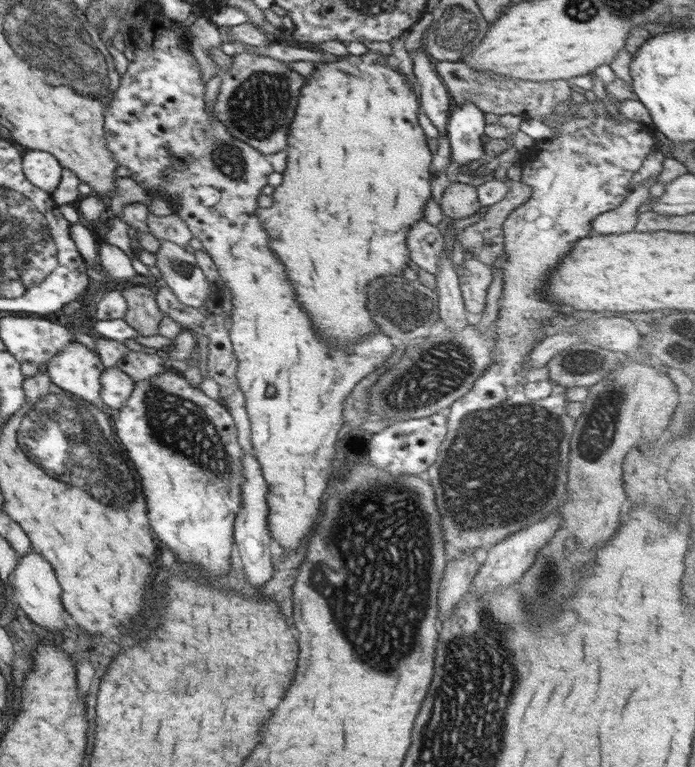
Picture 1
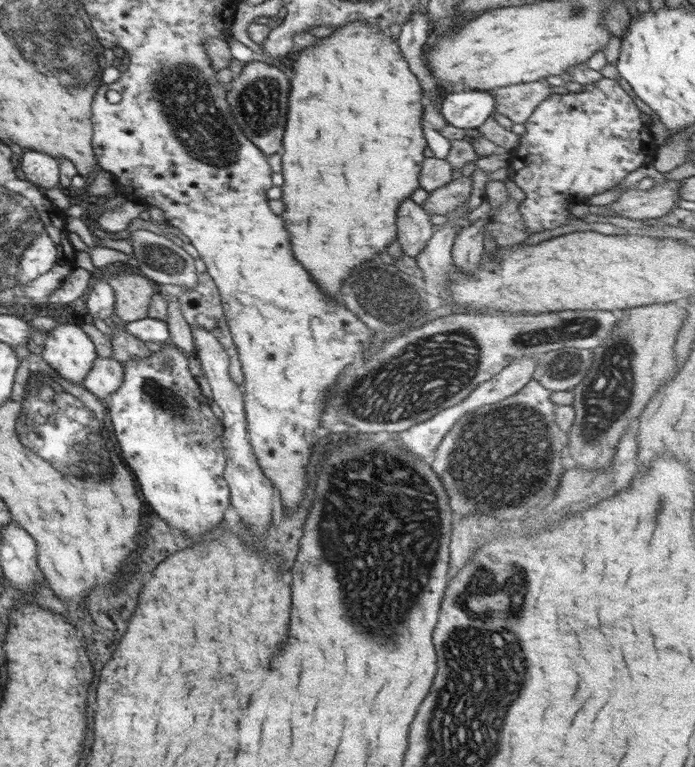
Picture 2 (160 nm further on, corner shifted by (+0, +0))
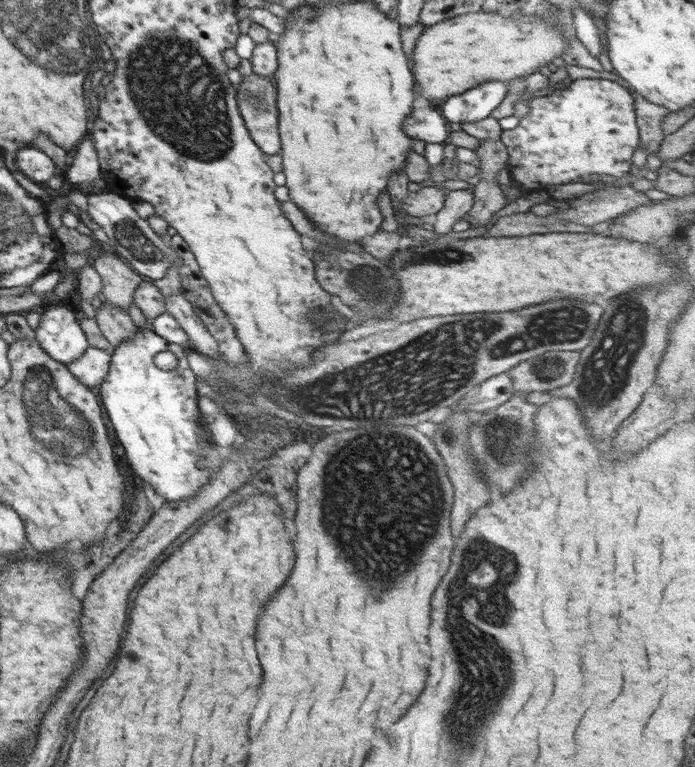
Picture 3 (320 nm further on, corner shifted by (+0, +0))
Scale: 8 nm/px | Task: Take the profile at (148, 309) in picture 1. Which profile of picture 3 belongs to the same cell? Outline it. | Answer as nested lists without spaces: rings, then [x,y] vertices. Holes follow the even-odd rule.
[[[100,252],[92,266],[101,276],[102,299],[123,311],[134,303],[134,292],[146,278],[138,274],[116,254]]]

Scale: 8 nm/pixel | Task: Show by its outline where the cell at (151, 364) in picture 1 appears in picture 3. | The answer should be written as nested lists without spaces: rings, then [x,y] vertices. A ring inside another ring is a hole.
[[[103,299],[99,301],[97,308],[94,319],[106,340],[111,342],[111,349],[115,349],[118,342],[130,338],[136,332],[137,327],[128,315],[128,310],[123,311]]]

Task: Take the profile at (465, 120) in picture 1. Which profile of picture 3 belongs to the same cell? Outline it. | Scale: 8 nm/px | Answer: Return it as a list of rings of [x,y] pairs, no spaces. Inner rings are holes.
[[[492,81],[479,84],[462,95],[451,96],[439,104],[439,112],[451,122],[476,122],[490,117],[492,110],[506,98],[508,83]]]

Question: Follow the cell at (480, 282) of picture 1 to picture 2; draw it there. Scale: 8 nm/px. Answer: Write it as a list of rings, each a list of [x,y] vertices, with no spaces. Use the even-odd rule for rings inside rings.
[[[475,214],[472,225],[463,228],[457,234],[453,242],[452,257],[453,264],[460,267],[464,272],[473,273],[477,271],[480,259],[484,256],[484,215]]]

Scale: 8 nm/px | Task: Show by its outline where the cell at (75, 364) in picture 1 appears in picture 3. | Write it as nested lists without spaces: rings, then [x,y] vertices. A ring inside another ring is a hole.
[[[52,306],[42,309],[40,313],[35,338],[52,360],[68,366],[90,347],[80,323],[70,309]]]

